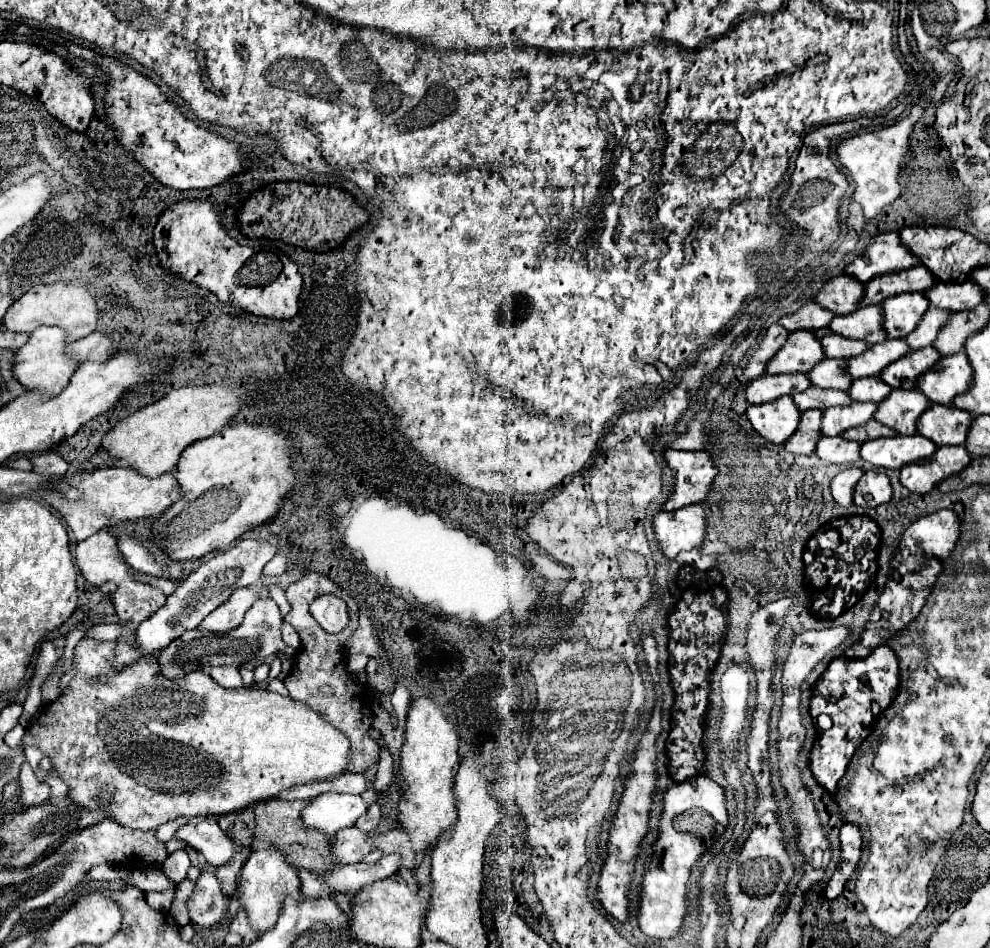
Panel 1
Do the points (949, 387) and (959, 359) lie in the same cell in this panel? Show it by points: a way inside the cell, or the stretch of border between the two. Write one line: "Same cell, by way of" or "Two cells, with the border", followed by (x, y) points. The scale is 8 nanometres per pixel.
Same cell, by way of (953, 383), (955, 370)

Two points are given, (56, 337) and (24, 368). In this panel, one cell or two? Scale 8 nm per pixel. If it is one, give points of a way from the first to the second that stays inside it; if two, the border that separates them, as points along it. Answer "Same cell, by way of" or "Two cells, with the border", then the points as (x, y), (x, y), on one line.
Same cell, by way of (46, 359)

